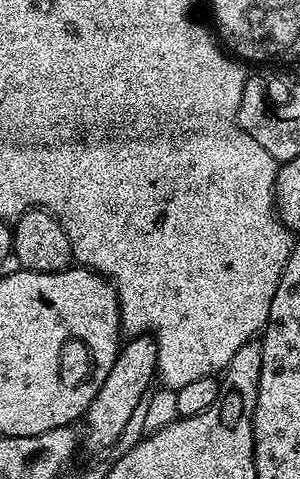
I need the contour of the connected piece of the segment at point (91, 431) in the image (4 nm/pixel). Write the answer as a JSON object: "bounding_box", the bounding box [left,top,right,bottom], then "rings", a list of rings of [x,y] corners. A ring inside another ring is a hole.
{"bounding_box":[82,334,158,451],"rings":[[[137,334],[121,345],[120,354],[114,360],[114,368],[110,368],[110,376],[106,376],[102,388],[98,388],[98,396],[94,396],[82,419],[83,449],[111,451],[115,447],[130,416],[134,416],[134,408],[138,408],[138,404],[149,397],[147,394],[152,386],[152,378],[154,382],[157,377],[157,360],[158,348],[149,335]]]}

